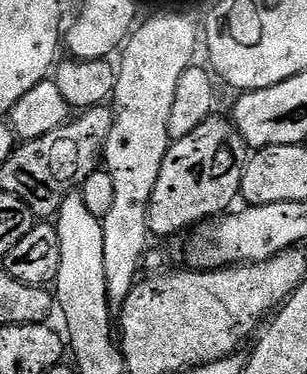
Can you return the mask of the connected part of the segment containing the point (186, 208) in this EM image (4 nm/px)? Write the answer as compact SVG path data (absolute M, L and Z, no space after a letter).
M213 114L201 126L184 138L172 141L165 154L165 162L161 162L161 174L157 174L157 186L153 190L153 198L149 206L149 230L151 236L175 236L182 228L194 229L196 226L218 218L232 207L231 203L240 199L241 178L249 159L249 149L243 135L235 128L234 123Z

